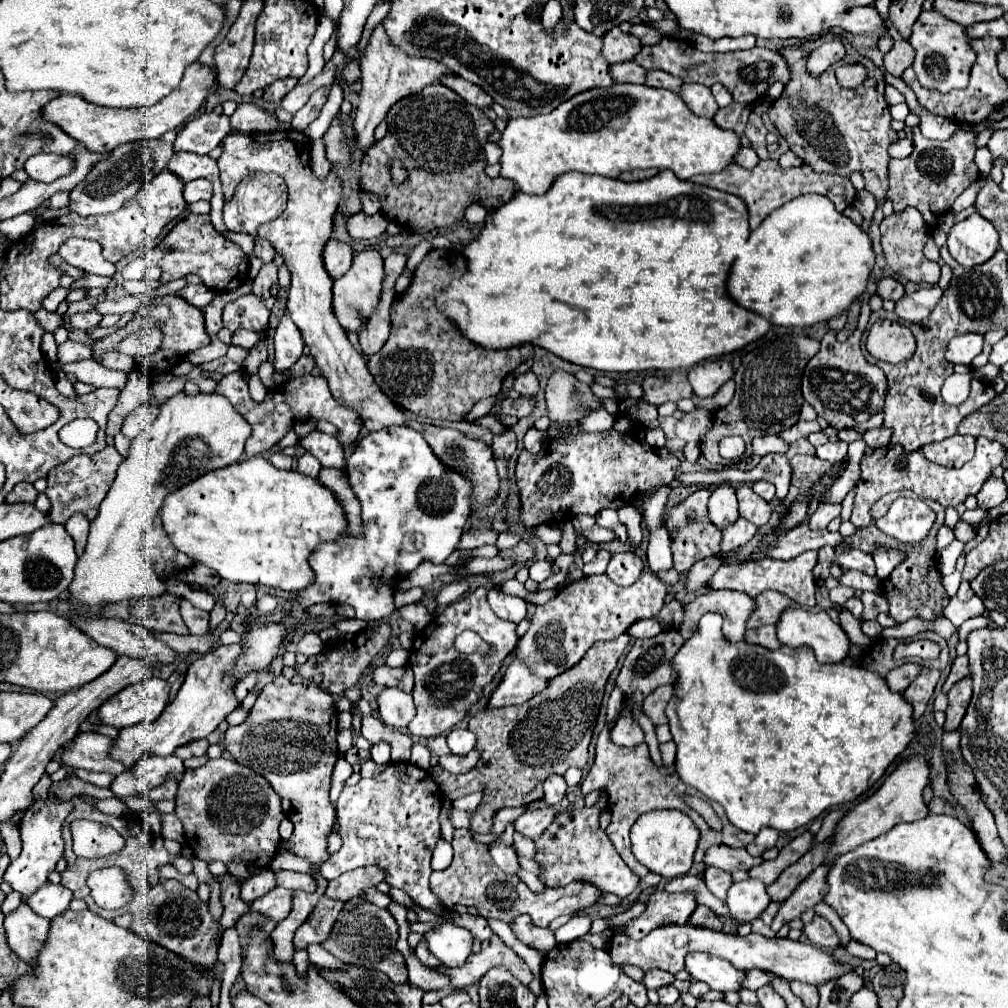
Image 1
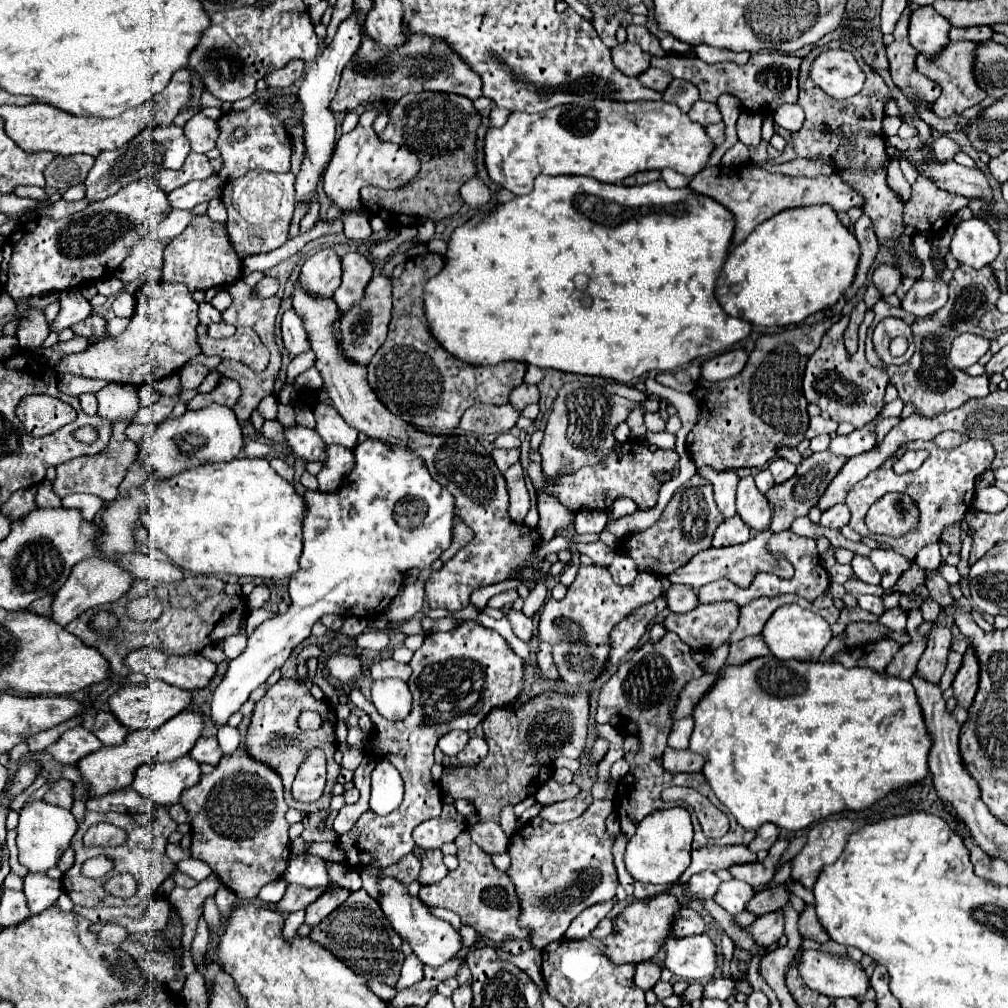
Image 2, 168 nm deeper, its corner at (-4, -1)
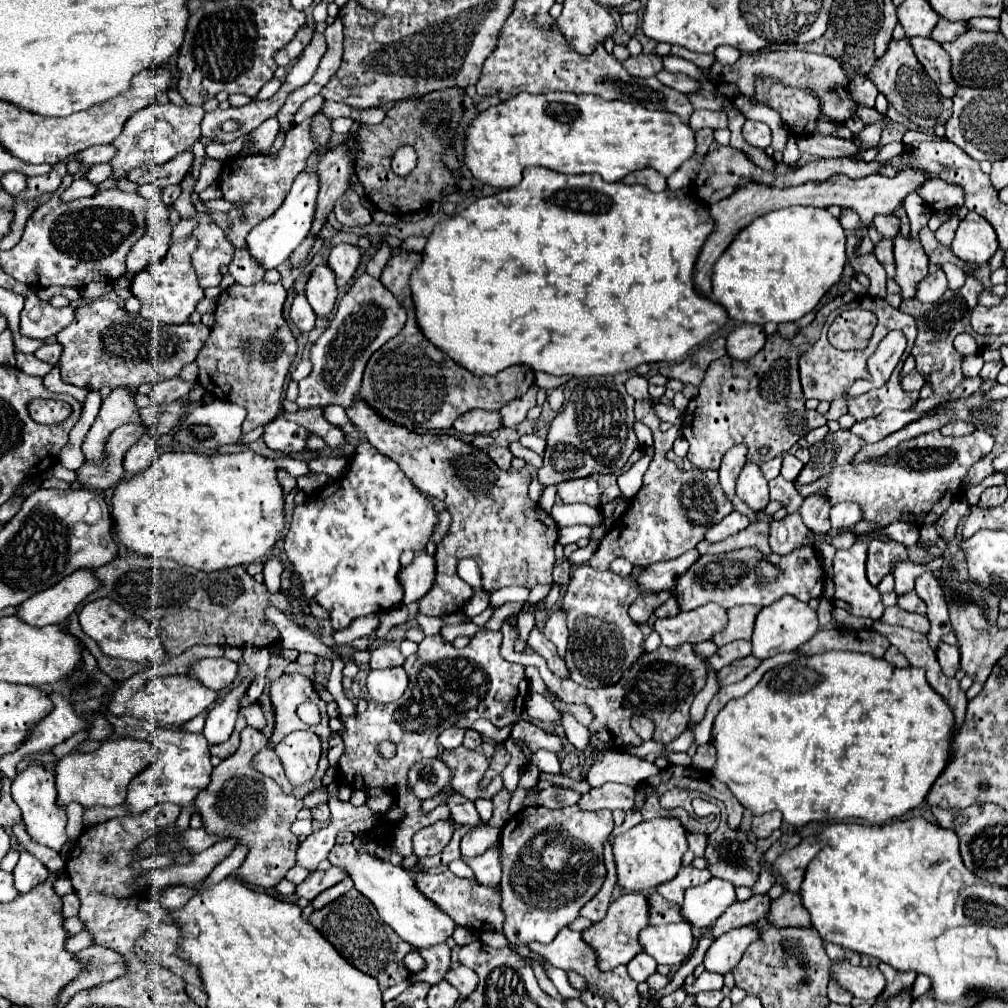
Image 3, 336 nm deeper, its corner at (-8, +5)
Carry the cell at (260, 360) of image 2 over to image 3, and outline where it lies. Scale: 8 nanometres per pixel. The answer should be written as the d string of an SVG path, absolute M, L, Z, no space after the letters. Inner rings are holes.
M94 300L90 304L78 306L74 310L74 320L56 334L58 344L62 344L62 356L60 356L60 374L66 384L74 384L78 388L86 390L100 390L102 386L118 388L138 388L140 384L154 384L160 380L168 380L178 376L182 366L196 360L200 348L204 346L204 340L208 338L210 328L200 324L170 324L162 326L154 320L146 320L140 314L130 314L122 306L118 306L112 300Z

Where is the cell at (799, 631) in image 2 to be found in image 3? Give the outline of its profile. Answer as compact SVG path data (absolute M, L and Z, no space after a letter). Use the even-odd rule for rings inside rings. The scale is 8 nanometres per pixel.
M784 596L780 600L776 600L774 604L768 604L764 608L760 608L760 612L756 614L756 622L754 622L754 632L752 632L752 656L760 658L760 660L766 660L766 658L772 658L780 652L792 652L796 650L800 644L808 642L812 638L812 634L818 630L818 618L816 618L816 612L792 598L792 596Z

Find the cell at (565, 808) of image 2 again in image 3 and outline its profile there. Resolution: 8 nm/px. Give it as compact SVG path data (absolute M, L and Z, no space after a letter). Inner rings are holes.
M606 782L602 788L592 788L586 792L578 806L584 810L630 810L634 804L634 788L614 782Z

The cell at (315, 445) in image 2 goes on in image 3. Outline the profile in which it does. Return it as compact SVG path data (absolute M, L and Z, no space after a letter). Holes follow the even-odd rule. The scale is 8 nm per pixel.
M278 416L276 420L272 420L270 424L264 426L264 432L260 438L274 452L298 454L304 450L306 436L308 436L308 432L300 424L294 424L290 420L284 420L282 416Z

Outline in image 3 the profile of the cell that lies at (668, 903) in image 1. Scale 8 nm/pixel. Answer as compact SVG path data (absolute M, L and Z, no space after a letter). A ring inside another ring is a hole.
M628 892L618 898L614 898L608 906L606 916L600 922L594 922L590 928L582 932L582 940L594 948L596 952L596 966L602 972L608 972L620 964L628 964L632 956L640 952L640 944L636 940L636 934L648 926L648 900L644 894Z

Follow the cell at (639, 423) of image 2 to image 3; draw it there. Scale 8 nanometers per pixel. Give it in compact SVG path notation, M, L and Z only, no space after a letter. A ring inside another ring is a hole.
M636 400L636 420L646 424L653 432L654 460L644 474L644 484L640 492L630 500L624 514L618 522L612 524L608 534L602 540L602 546L590 560L590 566L596 570L608 570L608 564L616 556L624 556L634 566L646 568L648 564L676 558L704 540L704 532L728 516L734 506L724 494L718 482L716 470L680 470L674 462L666 460L665 454L672 449L674 441L681 436L679 426L670 430L659 430L660 418L654 414L650 400Z

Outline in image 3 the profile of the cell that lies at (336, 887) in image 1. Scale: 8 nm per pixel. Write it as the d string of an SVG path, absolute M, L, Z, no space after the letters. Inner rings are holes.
M462 826L460 830L454 832L450 844L446 846L446 850L444 850L440 856L430 856L430 858L424 858L424 860L420 860L420 862L422 862L426 868L432 868L432 866L448 866L452 860L456 860L456 858L460 856L460 840L462 840L462 836L464 836L466 832L470 832L471 829L472 827L470 826Z

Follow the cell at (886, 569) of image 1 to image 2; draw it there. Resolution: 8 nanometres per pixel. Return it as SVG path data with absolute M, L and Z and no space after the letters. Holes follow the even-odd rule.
M914 440L908 444L902 444L894 456L890 456L880 468L876 468L874 472L870 472L864 480L860 480L848 494L846 498L846 506L852 512L850 518L850 526L852 530L856 530L860 536L870 536L866 524L864 524L864 516L868 512L868 508L886 492L900 492L900 494L908 494L920 508L920 526L914 534L906 534L902 538L890 538L890 536L870 536L876 542L888 546L890 550L902 554L904 558L914 560L916 554L934 542L940 542L940 536L944 532L946 526L950 524L960 524L964 520L964 516L970 512L972 508L972 498L974 498L974 480L992 464L996 456L994 446L988 440L968 440L966 444L954 448L954 450L940 450L934 446L934 442L924 442L924 440ZM906 450L926 450L928 458L924 460L924 464L908 474L894 474L892 464L896 462L896 458L900 458Z

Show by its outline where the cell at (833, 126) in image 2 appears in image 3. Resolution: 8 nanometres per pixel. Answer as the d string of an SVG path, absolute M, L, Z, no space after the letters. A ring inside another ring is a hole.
M902 234L894 238L896 256L896 284L902 288L902 298L916 298L918 284L928 276L928 256L924 254L920 242L908 240Z

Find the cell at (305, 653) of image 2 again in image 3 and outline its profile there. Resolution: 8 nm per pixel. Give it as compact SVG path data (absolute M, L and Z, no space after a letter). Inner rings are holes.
M402 666L370 670L368 674L368 696L376 702L394 702L398 700L408 686L408 676Z

